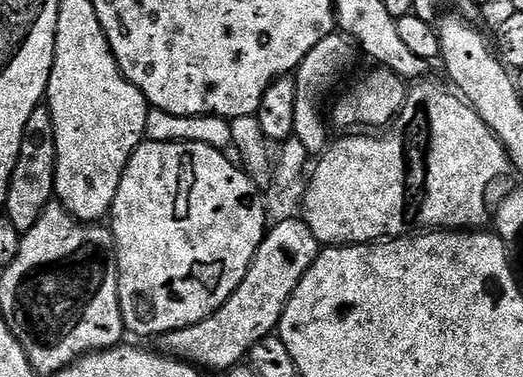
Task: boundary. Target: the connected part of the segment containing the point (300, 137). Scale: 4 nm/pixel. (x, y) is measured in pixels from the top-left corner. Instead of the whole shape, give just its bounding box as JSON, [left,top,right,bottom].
[293,32,356,155]

